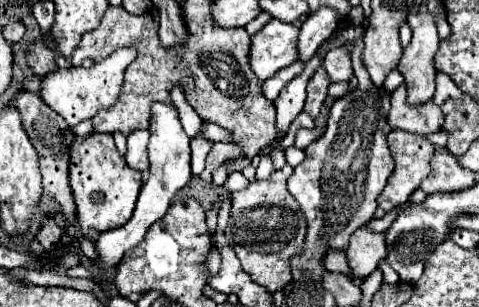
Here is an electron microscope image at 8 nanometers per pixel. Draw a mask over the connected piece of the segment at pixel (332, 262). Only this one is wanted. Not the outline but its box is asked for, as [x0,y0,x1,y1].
[325,250,349,274]

